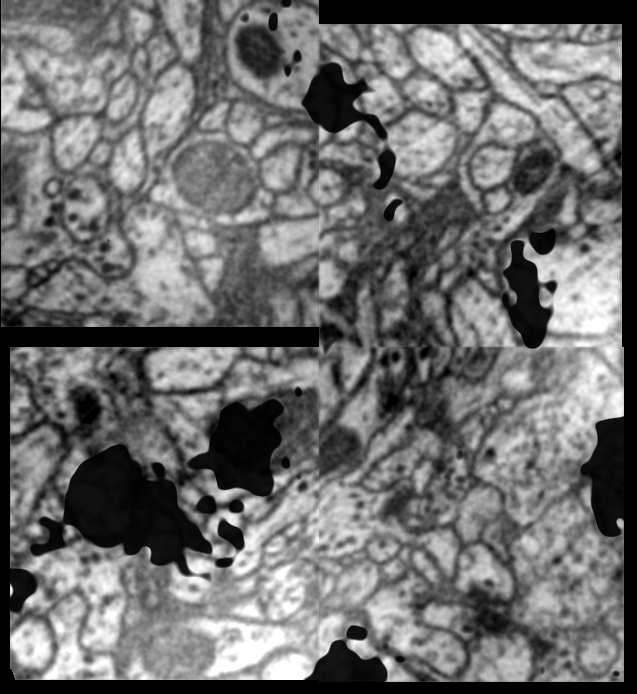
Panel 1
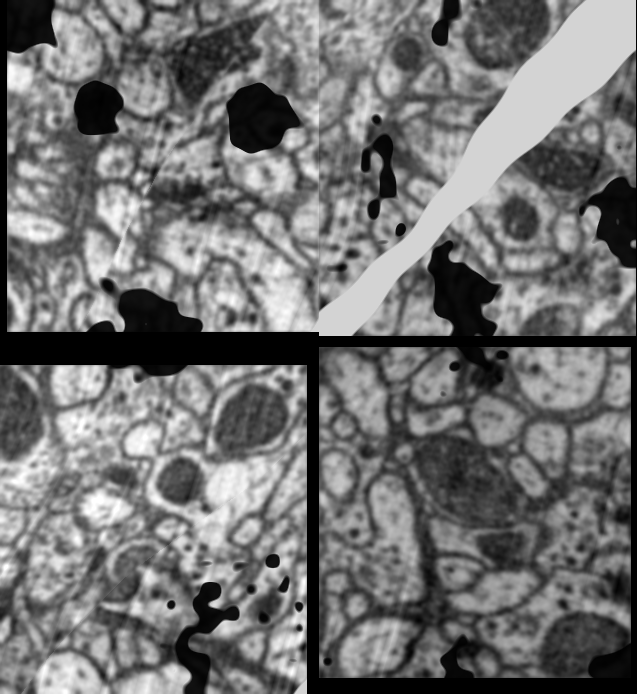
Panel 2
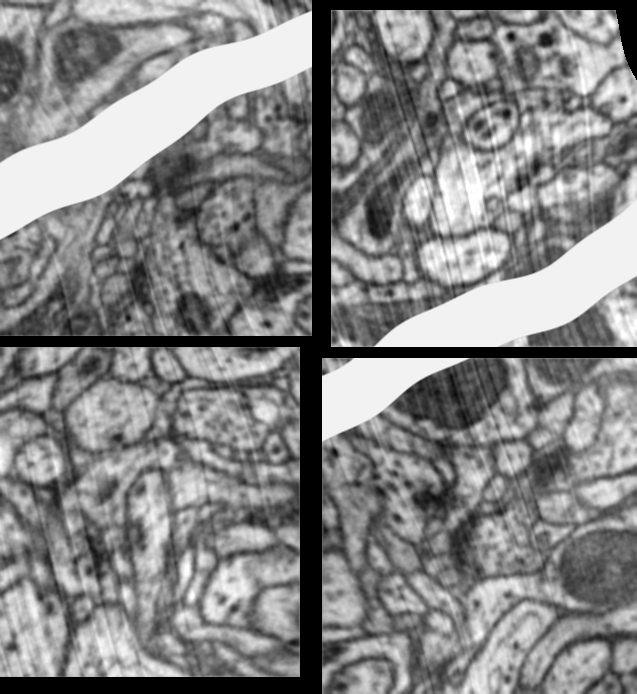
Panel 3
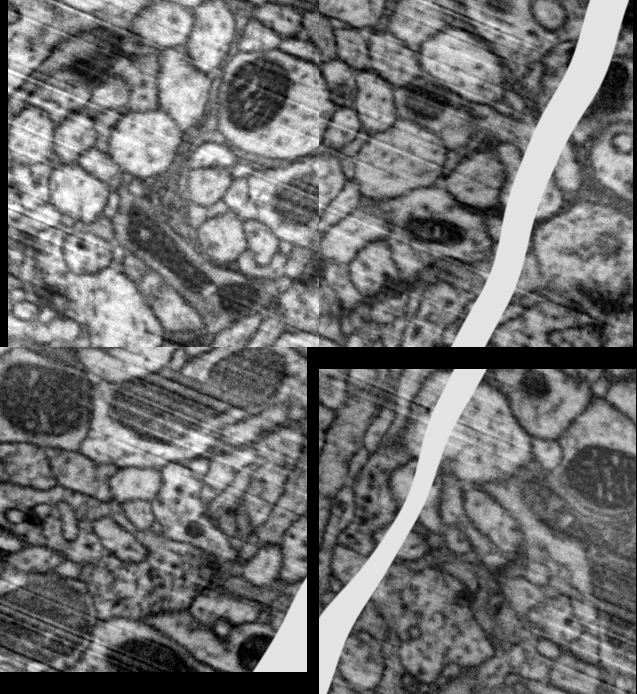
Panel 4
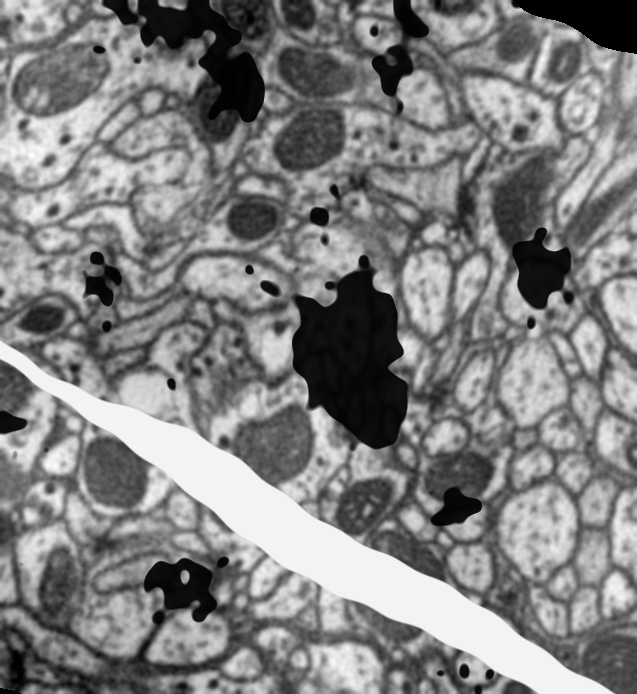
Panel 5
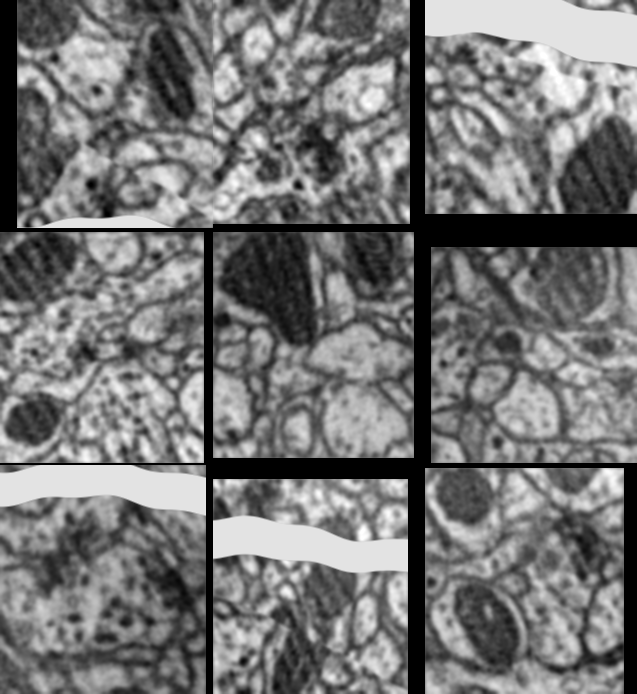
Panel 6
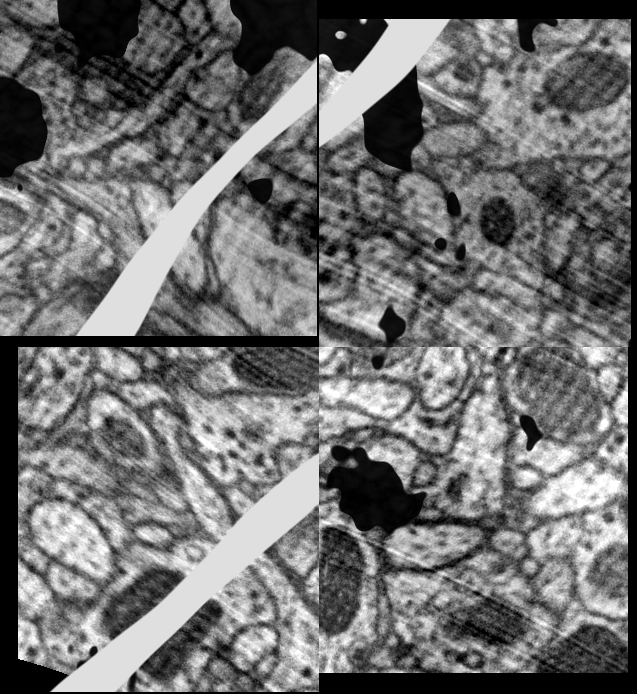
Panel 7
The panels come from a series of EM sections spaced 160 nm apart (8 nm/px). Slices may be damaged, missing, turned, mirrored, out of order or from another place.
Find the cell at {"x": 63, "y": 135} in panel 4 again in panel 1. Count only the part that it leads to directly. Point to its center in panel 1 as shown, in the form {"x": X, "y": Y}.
{"x": 123, "y": 95}

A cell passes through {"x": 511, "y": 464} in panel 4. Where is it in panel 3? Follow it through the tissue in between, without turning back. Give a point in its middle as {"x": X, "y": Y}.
{"x": 106, "y": 668}

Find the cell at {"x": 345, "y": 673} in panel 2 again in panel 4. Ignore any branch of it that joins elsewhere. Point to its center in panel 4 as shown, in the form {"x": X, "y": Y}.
{"x": 149, "y": 349}

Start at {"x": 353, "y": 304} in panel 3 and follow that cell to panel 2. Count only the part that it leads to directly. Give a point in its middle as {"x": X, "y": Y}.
{"x": 94, "y": 435}

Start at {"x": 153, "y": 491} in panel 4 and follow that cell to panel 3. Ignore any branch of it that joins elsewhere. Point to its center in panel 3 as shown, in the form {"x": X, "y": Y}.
{"x": 510, "y": 458}

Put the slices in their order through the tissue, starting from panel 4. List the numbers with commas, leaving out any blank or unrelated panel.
4, 3, 1, 7, 2, 5, 6

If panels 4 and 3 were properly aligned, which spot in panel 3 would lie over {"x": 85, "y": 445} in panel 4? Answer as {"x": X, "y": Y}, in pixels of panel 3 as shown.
{"x": 532, "y": 403}

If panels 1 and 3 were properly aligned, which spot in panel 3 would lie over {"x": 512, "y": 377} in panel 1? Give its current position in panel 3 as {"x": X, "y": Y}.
{"x": 138, "y": 35}

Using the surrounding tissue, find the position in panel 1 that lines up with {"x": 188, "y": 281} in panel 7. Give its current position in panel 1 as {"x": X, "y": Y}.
{"x": 489, "y": 324}

